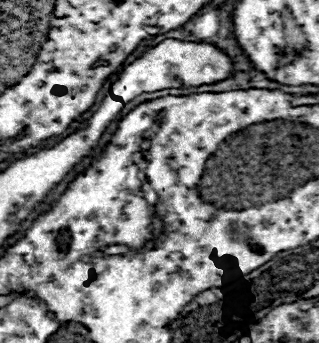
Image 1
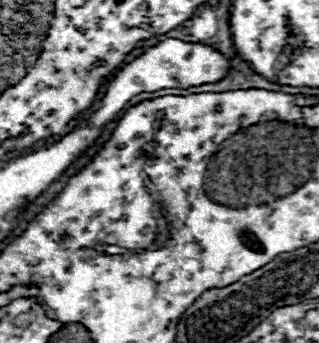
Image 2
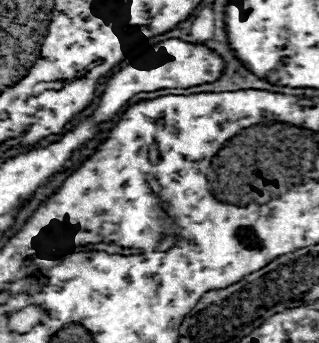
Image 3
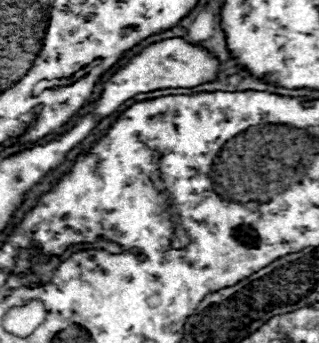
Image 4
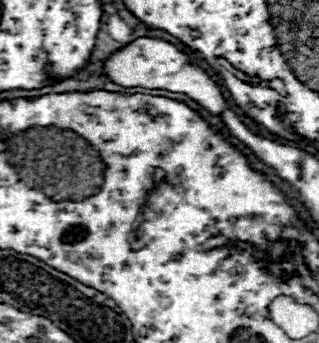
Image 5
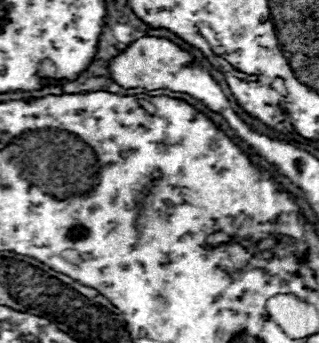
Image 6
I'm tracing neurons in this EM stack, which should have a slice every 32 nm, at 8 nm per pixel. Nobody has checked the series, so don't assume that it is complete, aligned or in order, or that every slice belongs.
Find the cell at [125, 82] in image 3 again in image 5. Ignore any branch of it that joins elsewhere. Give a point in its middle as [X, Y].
[148, 63]

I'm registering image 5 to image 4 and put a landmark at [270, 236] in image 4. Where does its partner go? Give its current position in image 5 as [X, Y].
[48, 236]

